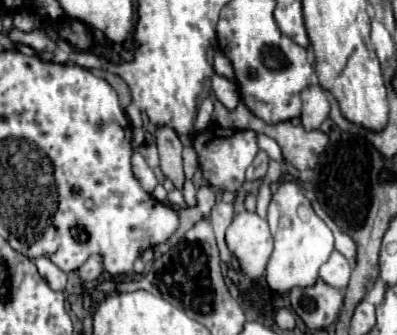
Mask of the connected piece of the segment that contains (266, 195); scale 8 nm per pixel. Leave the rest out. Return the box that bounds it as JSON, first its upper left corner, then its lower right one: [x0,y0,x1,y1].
[258,184,272,218]

